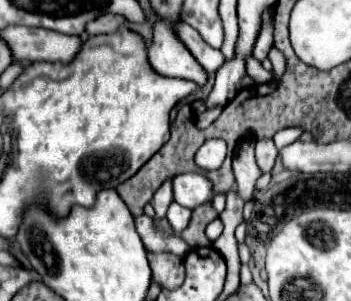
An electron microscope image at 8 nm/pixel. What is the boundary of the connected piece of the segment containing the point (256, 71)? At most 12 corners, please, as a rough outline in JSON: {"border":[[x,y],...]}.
{"border":[[252,55],[246,57],[246,71],[256,83],[270,81],[274,73],[256,63]]}

